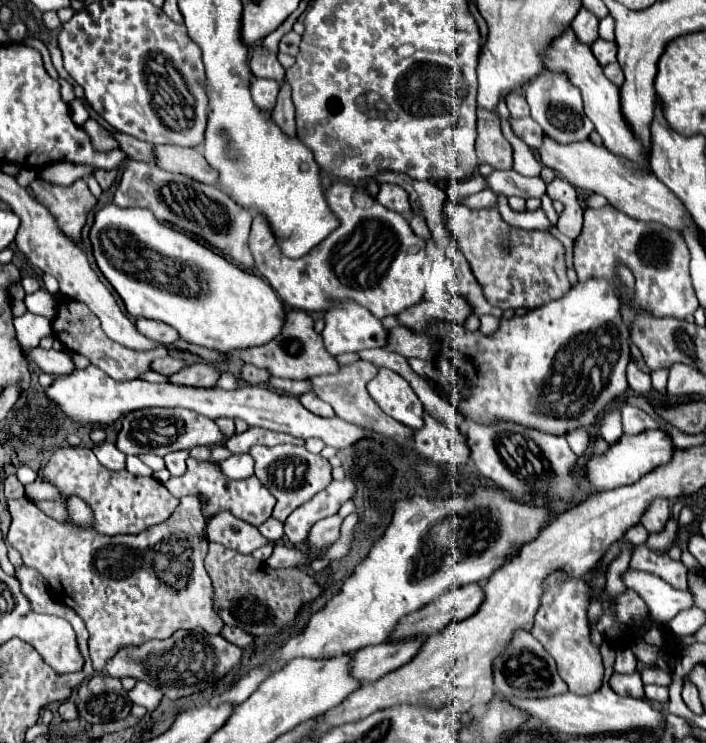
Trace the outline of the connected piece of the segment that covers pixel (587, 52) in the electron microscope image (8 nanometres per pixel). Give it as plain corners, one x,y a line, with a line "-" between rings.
567,26
557,38
553,38
553,44
547,46
547,50
543,52
543,66
549,70
549,72
555,72
555,74
565,74
573,86
577,86
583,94
583,106
585,106
585,114
587,118
595,124
595,130
599,132
599,136
603,138
603,144
613,152
613,154
619,154
619,156
625,156
629,160
635,160
639,164
647,164
647,154
641,146
641,142
631,134
623,114
621,114
621,100
619,100
619,88
609,82
603,74
603,68
601,64
597,62
597,58
593,56
591,48
583,42
577,42
577,36
573,34
573,28

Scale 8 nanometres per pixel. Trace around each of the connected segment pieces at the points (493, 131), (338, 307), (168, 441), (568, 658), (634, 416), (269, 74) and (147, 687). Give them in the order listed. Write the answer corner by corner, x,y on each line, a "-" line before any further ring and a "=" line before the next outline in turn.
477,108
477,132
479,164
489,164
495,170
509,170
513,166
513,148
501,132
497,114
=
339,300
331,304
331,308
325,310
323,320
325,320
325,328
321,336
323,336
327,352
333,356
343,352
359,352
365,348
381,348
387,340
387,330
383,328
381,320
369,314
369,310
365,310
363,306
357,306
357,302
353,300
=
149,408
149,410
133,410
133,414
125,414
123,426
117,434
115,446
123,454
157,454
165,456
175,450
191,450
193,446
215,446
223,442
225,436
219,426
201,414
195,414
187,408
=
553,574
547,580
545,586
545,594
541,598
541,606
535,614
535,626
531,630
531,634
543,644
543,648
553,656
555,664
557,664
557,672
559,676
565,680
565,684
569,686
569,690
573,694
593,694
597,688
601,688
603,682
603,662
601,662
601,654
599,648
591,644
589,640
589,630
587,630
587,608
589,608
589,588
585,580
565,580
559,582
557,580
559,574
=
623,406
621,412
623,412
623,430
625,430
625,434
641,434
645,430
657,428
657,430
663,430
669,436
667,428
661,426
651,414
643,412
641,408
637,408
637,406
=
257,40
253,46
253,56
251,56
251,70
257,78
271,78
281,84
285,70
277,60
277,52
269,52
263,48
261,40
=
137,682
137,686
129,692
129,698
131,698
135,704
145,706
149,712
159,706
161,696
163,696
163,694
161,694
155,686
151,686
151,684
147,684
147,682

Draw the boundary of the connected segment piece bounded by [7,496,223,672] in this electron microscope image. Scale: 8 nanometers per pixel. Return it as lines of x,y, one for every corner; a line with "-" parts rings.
77,496
69,498
69,524
61,524
61,522
49,518
49,516
43,514
29,498
9,500
9,512
11,512
11,518
13,518
11,528
9,528
9,534
7,534
9,546
13,546
15,550
19,550
19,554
21,554
25,566
39,570
39,572
45,576
45,580
51,584
49,592
53,594
53,598
55,598
57,602
61,602
61,604
73,608
73,610
83,618
83,622
85,622
85,626
87,626
87,630
89,630
89,656
91,656
93,666
95,666
97,672
103,672
105,662
107,662
113,654
117,654
117,648
121,648
121,646
125,646
125,644
135,644
135,646
139,646
139,644
143,644
143,642
147,642
147,640
153,640
153,638
169,638
169,636
171,636
175,630
179,630
179,628
201,628
201,630
205,630
205,632
209,632
209,634
219,634
219,632
221,632
223,620
217,616
217,612
215,612
215,608
213,608
213,586
211,586
211,578
207,576
205,566
203,566
205,554
207,554
207,542
205,542
205,534
203,534
201,502
199,502
197,496
183,496
183,498
181,498
181,504
179,504
177,510
175,510
175,514
173,514
167,522
163,522
163,524
159,524
159,526
153,526
153,528
149,528
149,530
145,530
145,532
141,532
141,534
123,534
123,536
103,536
103,534
91,530
91,524
89,524
89,522
93,522
91,508
89,508
81,498
77,498

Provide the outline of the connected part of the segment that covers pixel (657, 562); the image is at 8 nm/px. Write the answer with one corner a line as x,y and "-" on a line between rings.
647,546
633,548
633,558
631,558
629,568
657,574
659,578
663,578
665,582
669,582
671,586
679,590
687,588
687,568
683,566
683,562
671,560
667,554
653,552

